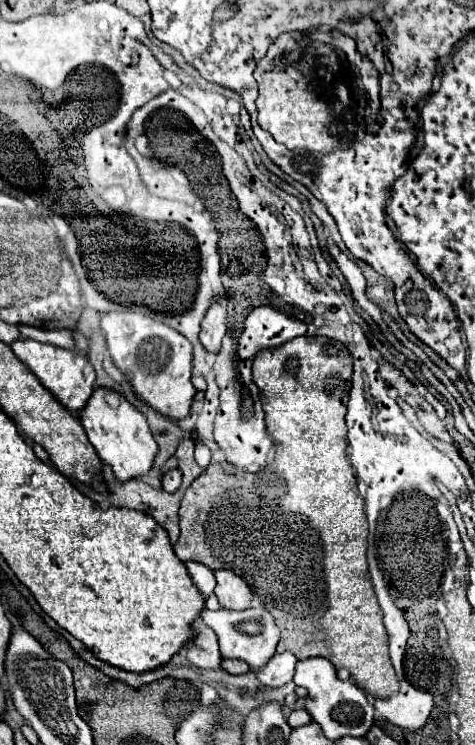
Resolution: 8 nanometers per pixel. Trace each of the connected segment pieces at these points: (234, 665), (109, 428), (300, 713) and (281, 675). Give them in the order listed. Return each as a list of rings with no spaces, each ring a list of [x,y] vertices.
[[[223,658],[223,670],[233,674],[233,676],[239,676],[239,674],[247,674],[251,668],[247,666],[247,662],[243,660],[229,660],[229,658]]]
[[[97,388],[93,396],[87,400],[87,406],[81,410],[79,420],[87,432],[89,442],[95,446],[99,458],[113,468],[115,476],[121,482],[143,476],[151,470],[153,458],[157,454],[157,442],[151,436],[145,416],[123,396],[117,406],[111,406],[107,402],[107,388]]]
[[[303,708],[303,710],[293,710],[291,714],[289,714],[289,718],[287,718],[287,722],[289,722],[289,726],[291,728],[297,728],[297,726],[303,726],[303,724],[309,724],[313,718],[311,718],[311,714]]]
[[[283,652],[283,654],[275,654],[255,674],[257,674],[261,684],[271,686],[271,688],[279,688],[279,686],[285,686],[287,682],[293,680],[295,664],[297,664],[297,658],[293,654],[289,654],[289,652]]]

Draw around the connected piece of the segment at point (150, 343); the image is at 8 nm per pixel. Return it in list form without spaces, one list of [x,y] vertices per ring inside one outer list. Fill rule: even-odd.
[[[109,312],[101,318],[101,330],[107,338],[109,354],[115,366],[127,376],[127,382],[133,386],[135,394],[169,420],[185,418],[197,392],[191,384],[191,342],[167,324],[151,320],[139,312]],[[141,344],[143,356],[139,356]]]

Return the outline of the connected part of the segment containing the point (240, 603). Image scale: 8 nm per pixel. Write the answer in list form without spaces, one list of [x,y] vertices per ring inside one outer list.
[[[215,570],[215,594],[219,598],[219,604],[229,610],[245,610],[251,606],[253,592],[247,586],[243,578],[239,578],[231,570]]]

